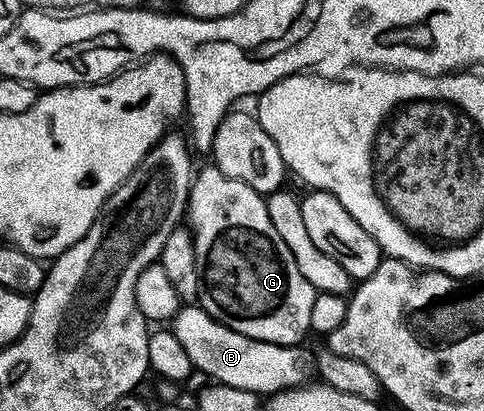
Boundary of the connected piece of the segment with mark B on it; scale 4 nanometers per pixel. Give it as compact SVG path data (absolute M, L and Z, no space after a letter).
M181 306L170 321L170 331L178 338L178 342L182 342L197 373L205 372L209 376L207 378L209 381L234 386L238 390L250 390L257 394L284 392L287 388L301 387L314 372L313 353L311 351L308 353L304 346L271 344L246 338L246 334L238 334L238 330L230 330L230 326L218 322L205 308L199 306Z

